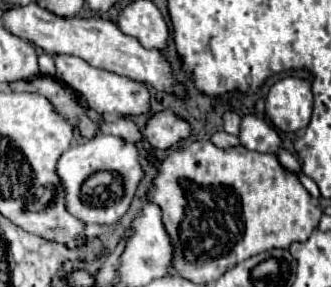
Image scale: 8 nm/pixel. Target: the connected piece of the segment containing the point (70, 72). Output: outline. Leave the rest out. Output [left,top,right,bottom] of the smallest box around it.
[56,56,150,116]

